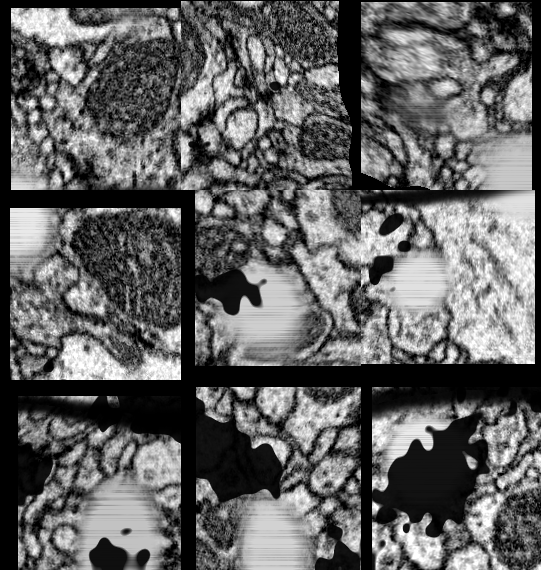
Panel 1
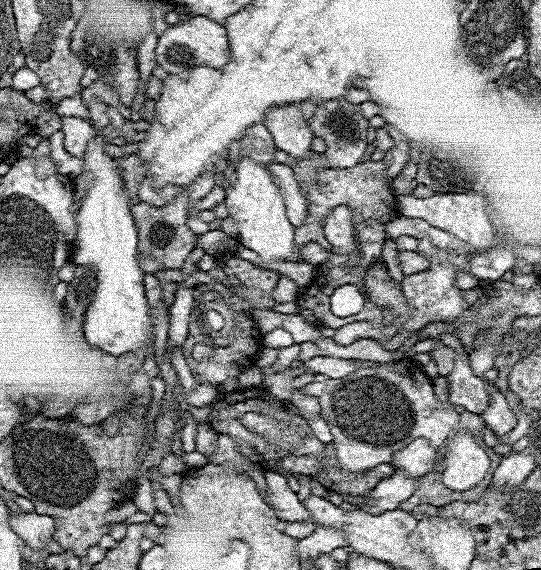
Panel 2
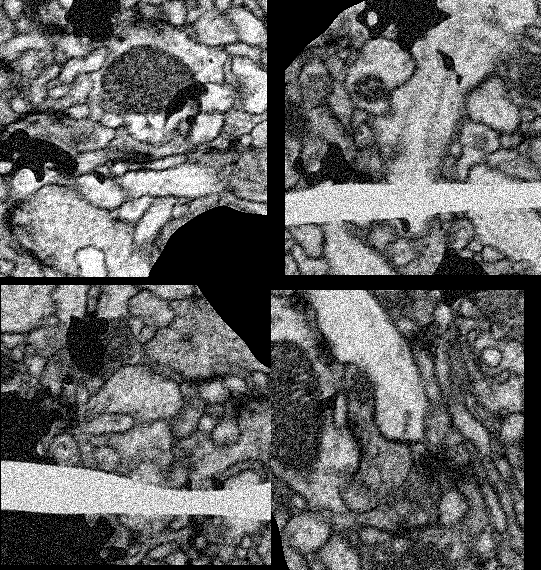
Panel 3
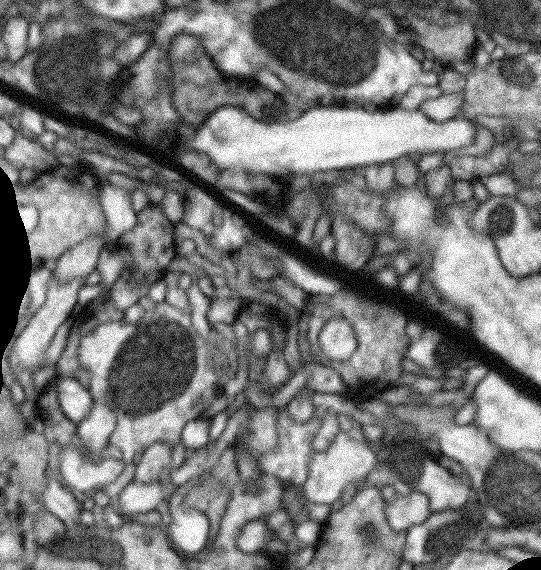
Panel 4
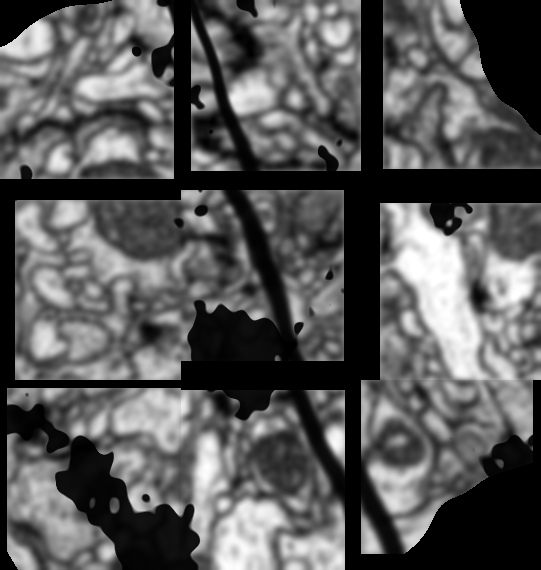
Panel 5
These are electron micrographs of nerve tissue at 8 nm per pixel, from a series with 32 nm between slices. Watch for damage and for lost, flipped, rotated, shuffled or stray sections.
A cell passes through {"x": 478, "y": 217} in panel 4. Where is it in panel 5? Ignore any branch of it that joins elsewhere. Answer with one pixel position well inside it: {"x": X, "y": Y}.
{"x": 392, "y": 483}

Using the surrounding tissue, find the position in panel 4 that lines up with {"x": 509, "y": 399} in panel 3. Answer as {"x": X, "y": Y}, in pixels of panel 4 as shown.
{"x": 196, "y": 216}

